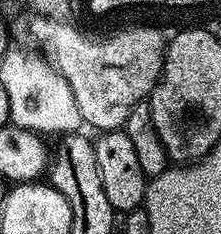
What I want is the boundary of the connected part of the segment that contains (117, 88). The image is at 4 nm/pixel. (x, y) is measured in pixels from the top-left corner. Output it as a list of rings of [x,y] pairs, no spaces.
[[[38,18],[35,21],[31,24],[30,30],[33,36],[40,40],[42,58],[53,71],[59,72],[63,81],[70,86],[83,123],[87,127],[90,125],[96,128],[98,132],[121,129],[126,123],[130,110],[149,97],[161,76],[166,38],[163,38],[160,31],[146,26],[122,30],[104,42],[92,42],[78,33],[76,27],[70,26],[71,23],[58,22],[49,18]]]

